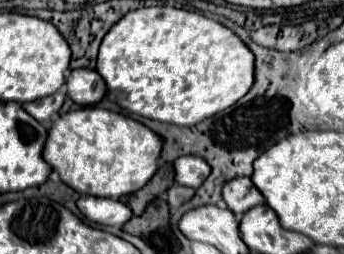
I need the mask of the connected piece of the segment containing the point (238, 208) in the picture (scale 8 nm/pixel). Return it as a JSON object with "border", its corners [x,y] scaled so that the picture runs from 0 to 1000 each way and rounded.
{"border":[[[724,697],[677,705],[677,720],[660,720],[648,736],[648,783],[654,783],[660,815],[683,839],[689,862],[701,862],[706,839],[724,831],[730,815],[770,791]]]}

